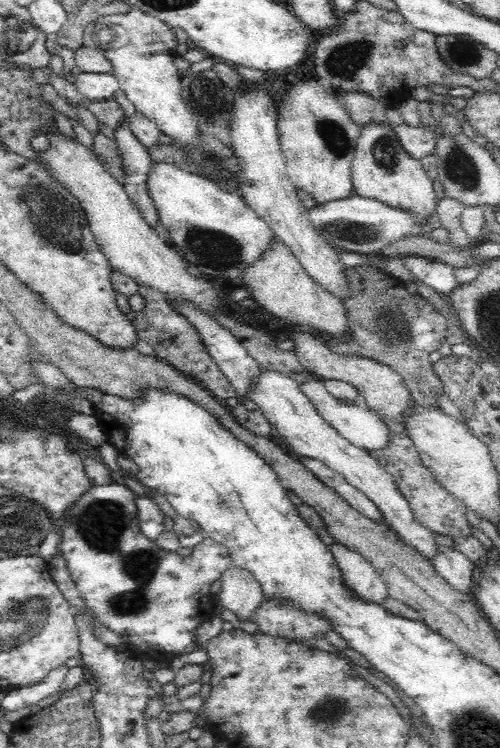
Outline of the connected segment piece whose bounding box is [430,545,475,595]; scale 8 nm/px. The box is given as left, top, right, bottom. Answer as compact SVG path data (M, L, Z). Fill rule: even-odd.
M438 545L433 560L430 561L435 570L460 592L472 592L472 572L475 565L463 552Z

